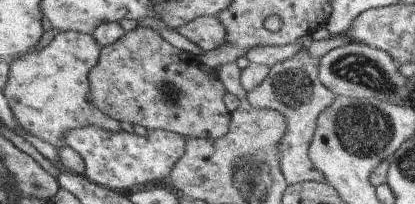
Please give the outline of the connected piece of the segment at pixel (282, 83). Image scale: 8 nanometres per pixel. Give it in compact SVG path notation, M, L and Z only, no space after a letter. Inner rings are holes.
M307 47L301 48L296 56L279 62L270 68L267 79L261 86L248 93L248 100L256 108L279 110L288 121L288 132L283 140L282 172L288 183L325 182L326 175L311 161L310 145L314 140L318 119L337 100L335 95L320 77L322 58L313 56Z

